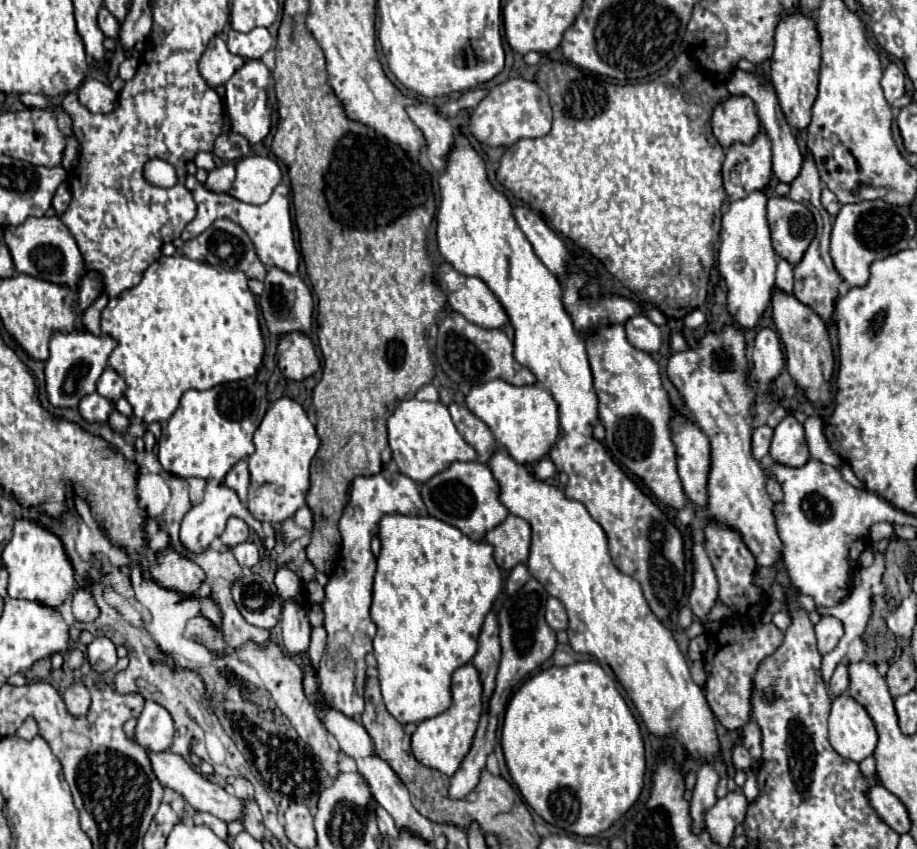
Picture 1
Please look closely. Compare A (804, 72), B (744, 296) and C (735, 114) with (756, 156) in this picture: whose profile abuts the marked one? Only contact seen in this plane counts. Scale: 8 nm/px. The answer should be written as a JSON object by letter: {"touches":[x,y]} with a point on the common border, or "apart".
{"A":"apart","B":{"touches":[745,195]},"C":{"touches":[744,143]}}

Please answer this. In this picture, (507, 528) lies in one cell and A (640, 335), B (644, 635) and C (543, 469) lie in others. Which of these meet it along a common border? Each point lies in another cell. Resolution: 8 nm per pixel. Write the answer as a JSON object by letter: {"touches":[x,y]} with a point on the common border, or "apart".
{"A":"apart","B":{"touches":[530,534]},"C":"apart"}

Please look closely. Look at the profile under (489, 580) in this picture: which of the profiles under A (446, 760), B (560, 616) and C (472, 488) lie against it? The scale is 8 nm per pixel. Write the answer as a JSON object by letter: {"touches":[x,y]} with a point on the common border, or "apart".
{"A":{"touches":[450,693]},"B":"apart","C":{"touches":[455,527]}}

